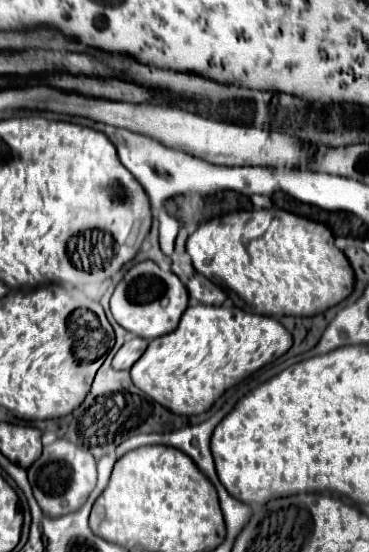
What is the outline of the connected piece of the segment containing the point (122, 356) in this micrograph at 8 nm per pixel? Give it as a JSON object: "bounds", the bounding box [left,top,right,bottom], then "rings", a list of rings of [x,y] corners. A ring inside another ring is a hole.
{"bounds":[113,337,149,369],"rings":[[[133,337],[131,341],[127,341],[113,357],[113,369],[131,369],[133,363],[145,353],[147,345],[149,345],[149,341],[141,339],[141,337]]]}

